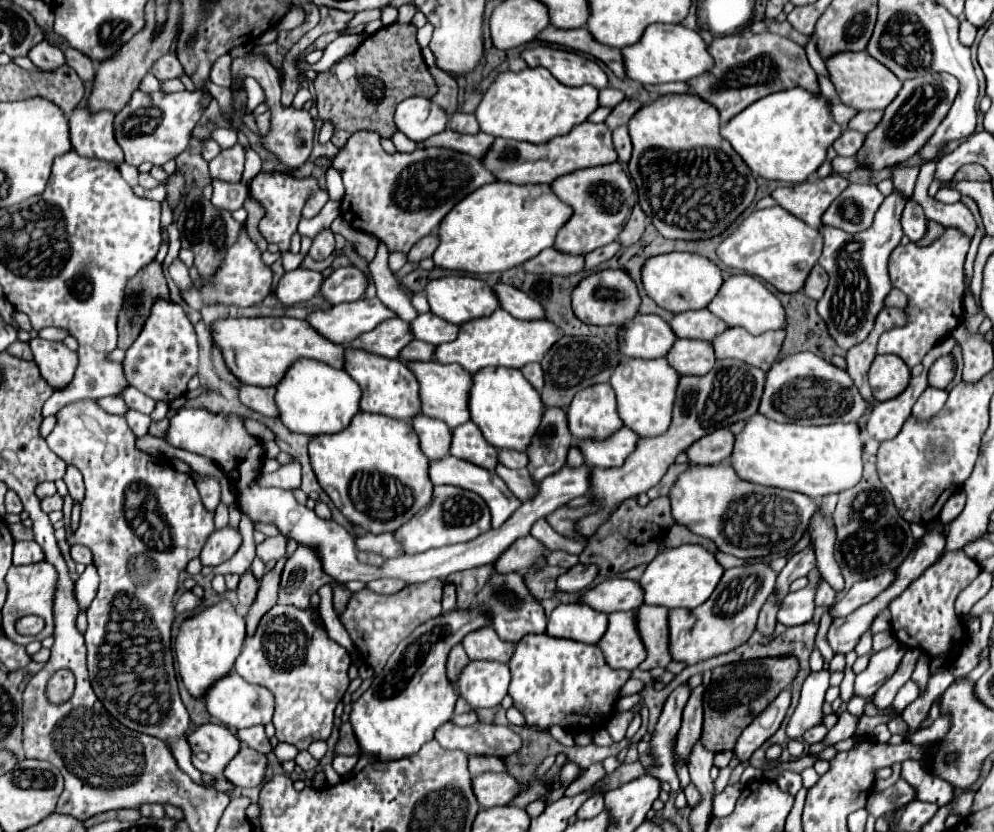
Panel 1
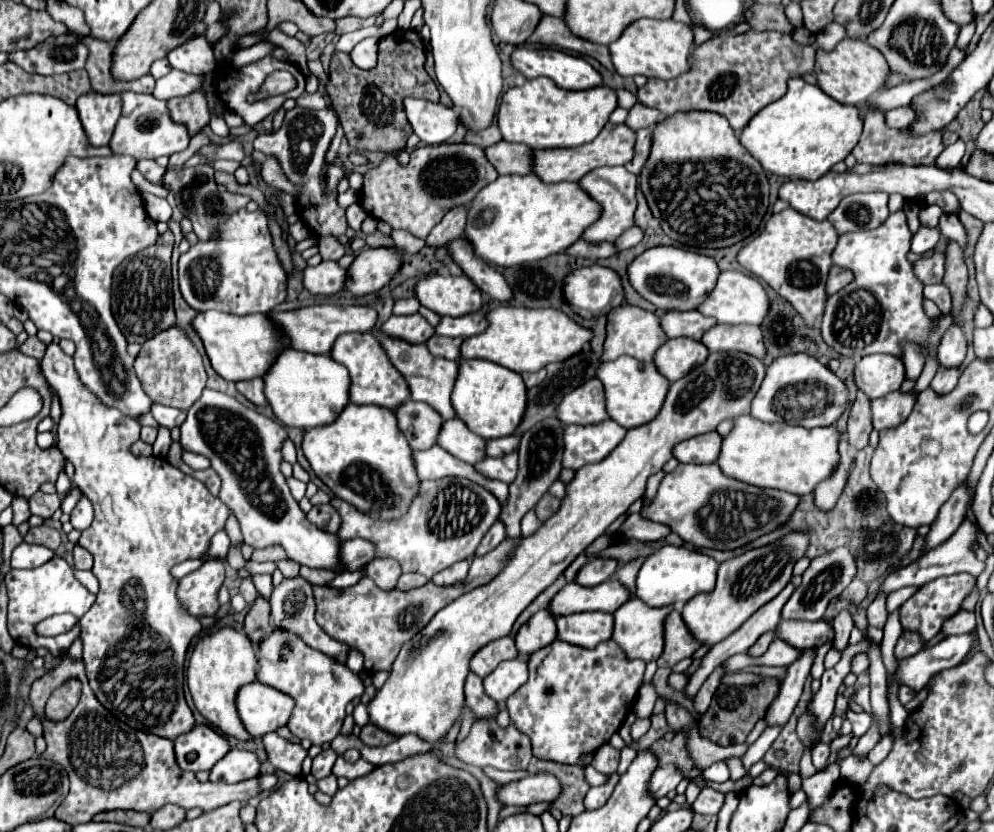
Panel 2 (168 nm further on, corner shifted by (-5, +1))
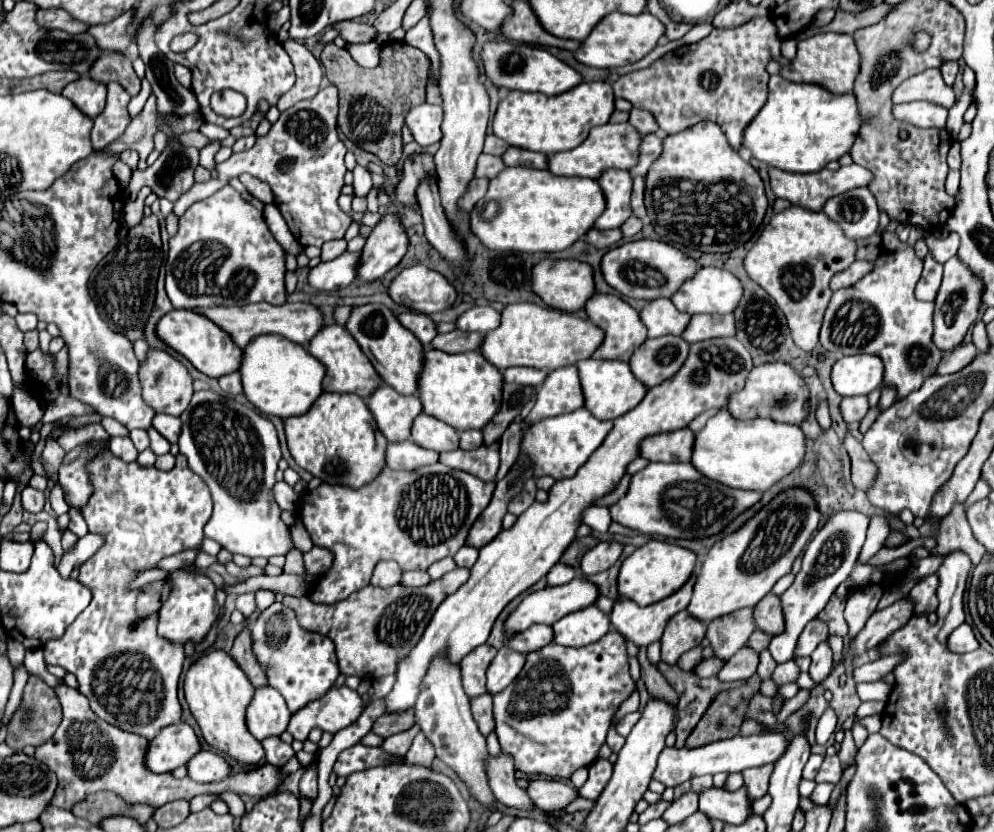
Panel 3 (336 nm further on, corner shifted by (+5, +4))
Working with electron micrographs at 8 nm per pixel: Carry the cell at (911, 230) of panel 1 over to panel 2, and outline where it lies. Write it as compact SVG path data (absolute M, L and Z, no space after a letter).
M920 228L914 236L912 236L912 252L916 256L926 254L928 250L932 250L940 240L940 230L938 228Z

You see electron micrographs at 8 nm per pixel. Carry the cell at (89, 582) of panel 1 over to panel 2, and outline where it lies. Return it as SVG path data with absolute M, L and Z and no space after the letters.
M54 556L52 560L48 560L46 564L34 568L34 570L11 569L6 574L6 588L8 598L10 598L7 612L7 626L8 630L10 630L10 636L20 646L28 646L28 648L48 648L52 656L58 656L58 654L66 652L72 646L72 642L80 634L80 624L76 624L66 634L60 634L60 636L54 636L54 638L40 638L36 634L36 624L42 622L44 618L50 618L54 614L62 614L62 612L70 612L76 618L82 618L90 610L90 606L94 604L94 600L96 600L96 596L90 594L74 578L72 568L60 556Z

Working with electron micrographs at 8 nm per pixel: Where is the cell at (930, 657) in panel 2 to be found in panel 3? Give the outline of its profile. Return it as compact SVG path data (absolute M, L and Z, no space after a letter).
M962 623L956 631L952 631L946 645L952 653L968 653L968 651L978 649L978 641L976 641L972 627L968 623Z

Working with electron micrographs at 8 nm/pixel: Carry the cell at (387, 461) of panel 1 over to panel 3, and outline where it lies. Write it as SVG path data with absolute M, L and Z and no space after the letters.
M322 393L320 399L316 401L316 405L312 405L312 409L304 417L290 417L288 421L284 421L284 427L286 427L288 449L294 457L294 461L302 469L306 469L314 477L318 477L322 483L328 483L328 485L336 483L336 485L350 487L350 489L360 489L360 487L372 483L386 465L384 455L386 455L388 441L380 433L376 419L374 419L372 411L368 409L366 401L356 397L356 395Z

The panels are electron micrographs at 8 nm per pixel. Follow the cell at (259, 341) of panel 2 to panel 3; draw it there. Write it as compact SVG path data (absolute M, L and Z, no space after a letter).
M174 309L158 321L156 333L162 341L166 341L172 349L182 353L198 371L202 371L208 377L218 379L222 375L228 375L240 369L242 349L232 341L232 337L228 337L228 333L222 327L214 325L214 321L210 321L208 317L202 317L200 313Z

